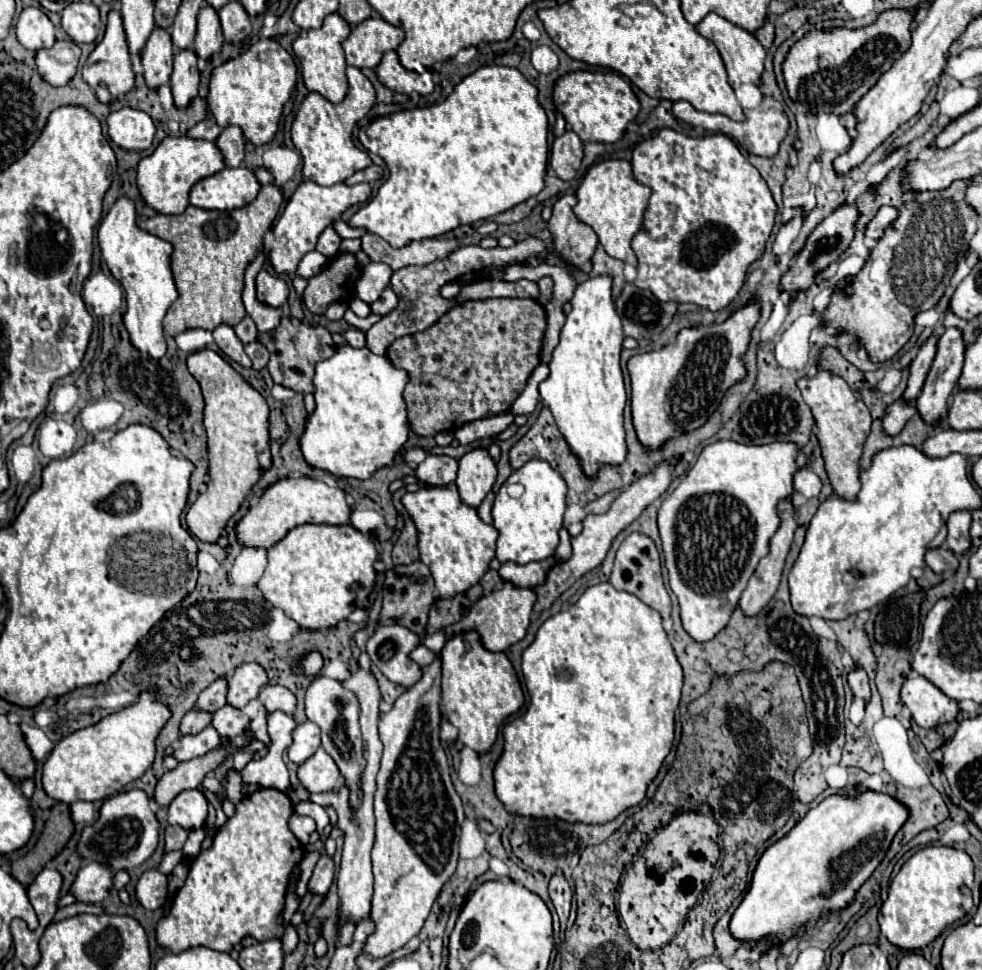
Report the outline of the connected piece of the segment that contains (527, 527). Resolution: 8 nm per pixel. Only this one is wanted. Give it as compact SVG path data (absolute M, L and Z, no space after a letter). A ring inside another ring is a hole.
M531 459L521 469L513 471L497 491L493 505L493 525L499 531L497 559L501 563L513 561L519 565L527 565L531 561L543 561L547 557L553 557L559 543L559 529L563 525L565 495L567 485L563 477L543 459ZM513 483L525 487L523 495L517 499L507 493L507 487Z

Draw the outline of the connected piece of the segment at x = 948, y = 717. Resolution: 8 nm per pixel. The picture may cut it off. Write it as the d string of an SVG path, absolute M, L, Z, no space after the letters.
M913 675L901 689L903 703L911 709L913 721L921 727L937 727L949 723L959 713L959 703L947 697L923 675Z

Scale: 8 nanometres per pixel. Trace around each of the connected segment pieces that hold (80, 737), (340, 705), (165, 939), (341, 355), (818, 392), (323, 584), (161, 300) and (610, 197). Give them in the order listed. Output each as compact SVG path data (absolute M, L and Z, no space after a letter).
M157 689L141 691L137 703L63 737L43 767L43 787L47 795L63 803L103 801L151 769L157 751L155 741L171 717L169 705L157 695Z
M317 677L307 689L305 709L307 709L307 719L321 727L323 749L335 759L341 775L345 777L347 785L351 787L351 805L357 807L359 795L361 795L361 789L359 789L361 773L365 769L363 745L361 745L361 733L359 733L359 701L357 701L357 697L335 679Z
M259 789L241 799L235 805L235 815L213 835L211 847L191 861L187 881L177 891L171 913L157 923L159 945L173 953L197 945L231 951L243 937L257 941L277 937L283 941L283 953L291 953L299 935L295 927L283 927L281 913L289 877L305 855L305 847L287 825L291 815L291 799L277 789Z
M351 345L341 347L333 357L321 361L315 367L315 403L317 409L307 417L305 433L301 435L301 449L305 461L311 467L325 469L337 477L369 479L377 469L389 465L395 453L405 445L409 435L407 409L403 401L403 389L407 385L407 373L391 365L385 355L375 355L367 347L355 349Z
M819 369L811 377L801 377L797 381L797 387L805 399L805 403L811 407L815 425L817 425L817 439L821 447L821 455L825 461L827 475L831 479L833 491L843 499L855 499L855 495L861 489L859 483L859 457L863 453L863 443L871 429L871 415L863 401L857 401L855 393L849 389L843 377Z
M299 525L269 549L269 565L257 587L273 607L283 609L285 615L297 621L301 627L313 631L329 629L347 619L355 607L363 607L363 601L369 597L375 585L377 573L373 563L377 561L377 555L375 537L357 531L353 525Z
M127 195L119 197L111 207L109 215L103 219L99 231L101 257L107 263L111 275L123 285L127 299L127 313L123 323L129 331L131 343L151 357L159 359L165 355L165 337L163 337L163 317L169 305L179 297L173 273L171 273L171 253L173 245L163 241L139 227L139 213L135 201Z
M605 159L601 163L595 163L587 171L587 175L575 195L579 199L579 203L573 209L575 215L583 223L593 227L593 231L597 233L605 251L611 257L621 259L623 263L637 265L637 257L631 249L631 239L635 237L635 233L639 233L643 229L643 217L647 211L647 201L649 201L651 189L647 185L641 185L633 177L631 163L625 159Z

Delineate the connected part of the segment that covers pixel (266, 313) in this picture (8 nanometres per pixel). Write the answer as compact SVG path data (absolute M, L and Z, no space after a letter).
M259 253L255 257L255 261L245 271L243 303L245 303L247 315L255 321L259 333L265 333L265 331L271 331L271 329L278 327L283 316L283 310L270 307L257 299L257 293L255 293L255 277L257 277L257 273L261 269L263 269L263 253Z

